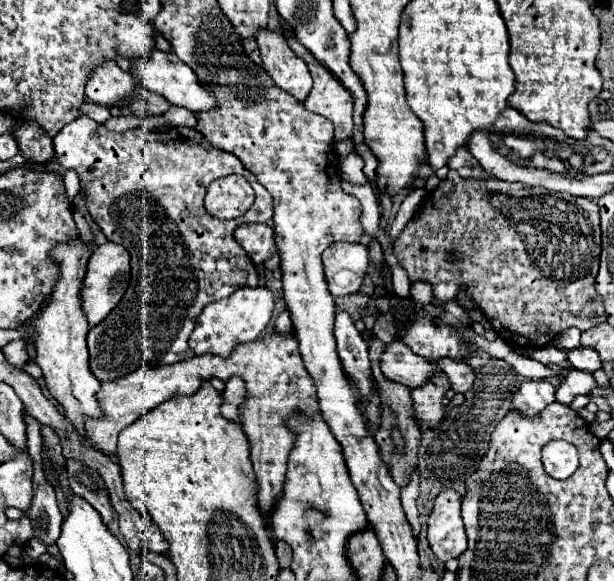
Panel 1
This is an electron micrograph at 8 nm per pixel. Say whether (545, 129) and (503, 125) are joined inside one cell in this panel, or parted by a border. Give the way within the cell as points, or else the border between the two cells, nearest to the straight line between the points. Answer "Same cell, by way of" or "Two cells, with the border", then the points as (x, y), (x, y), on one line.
Same cell, by way of (524, 123)

